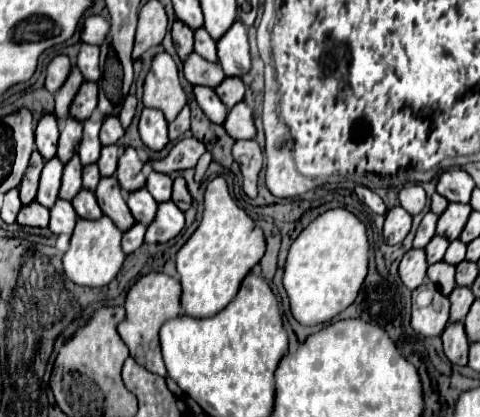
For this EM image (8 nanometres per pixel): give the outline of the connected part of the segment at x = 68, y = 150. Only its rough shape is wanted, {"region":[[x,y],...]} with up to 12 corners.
{"region":[[69,117],[61,129],[57,157],[77,153],[83,123]]}

